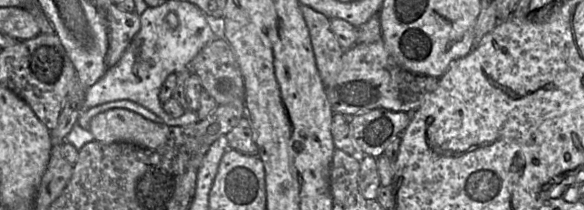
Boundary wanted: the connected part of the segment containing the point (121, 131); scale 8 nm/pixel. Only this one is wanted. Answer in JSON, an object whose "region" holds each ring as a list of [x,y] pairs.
{"region":[[[112,108],[94,116],[88,130],[100,143],[130,143],[148,149],[158,149],[169,138],[170,127],[152,122],[138,113]]]}

